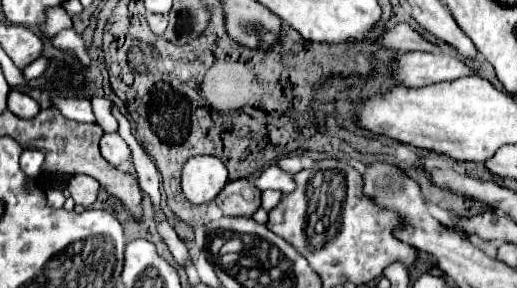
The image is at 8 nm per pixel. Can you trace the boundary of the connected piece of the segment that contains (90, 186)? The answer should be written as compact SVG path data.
M73 175L67 183L67 191L73 197L73 201L77 205L89 207L93 205L93 201L97 199L97 191L99 191L99 181L89 177L89 175Z

